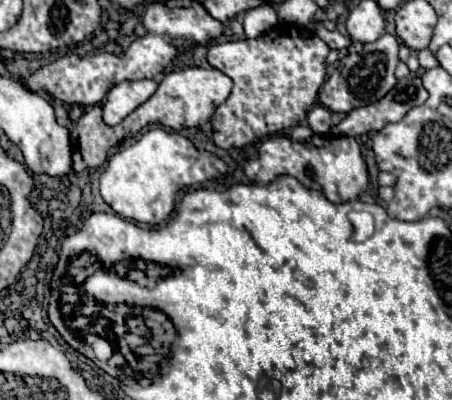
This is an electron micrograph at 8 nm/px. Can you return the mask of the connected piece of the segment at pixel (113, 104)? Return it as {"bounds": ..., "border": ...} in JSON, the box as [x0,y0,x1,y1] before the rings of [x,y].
{"bounds":[104,80,158,126],"border":[[[138,80],[138,82],[120,82],[116,84],[104,98],[104,122],[108,126],[120,124],[132,110],[136,110],[142,102],[146,102],[158,84],[154,80]]]}

